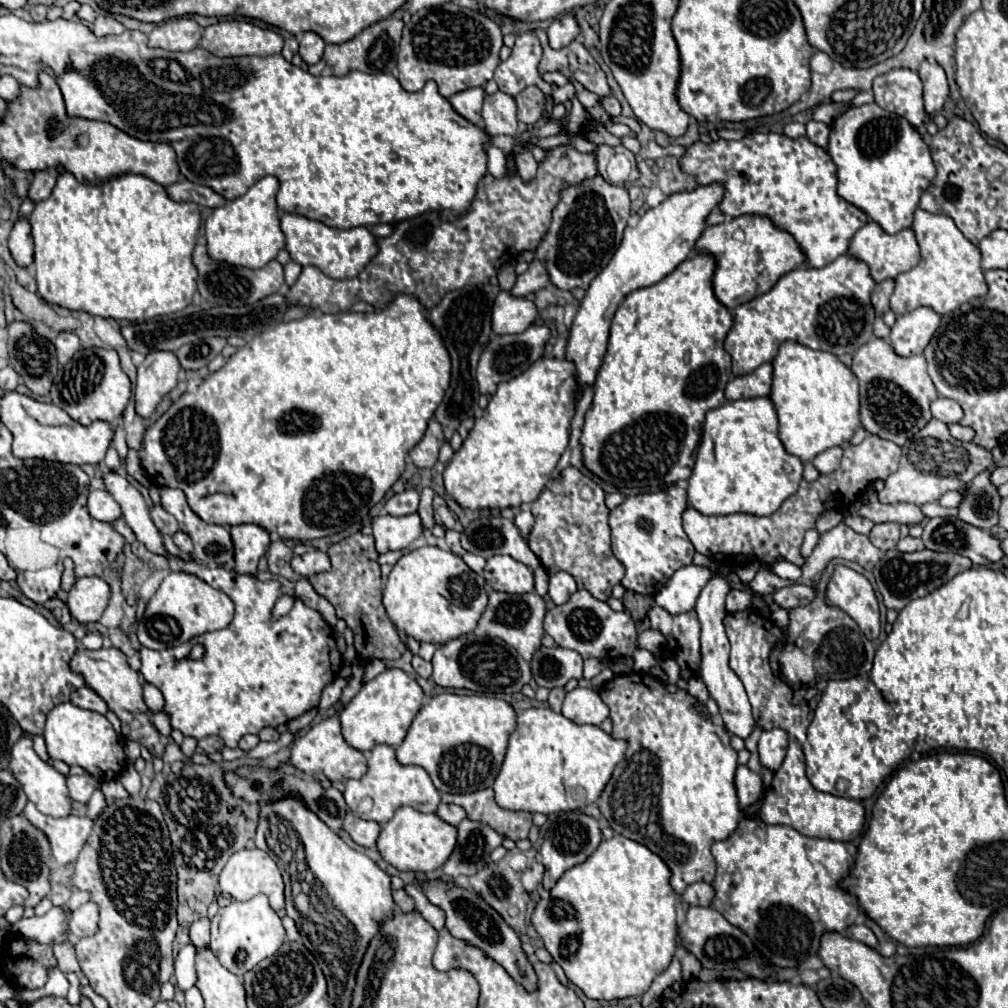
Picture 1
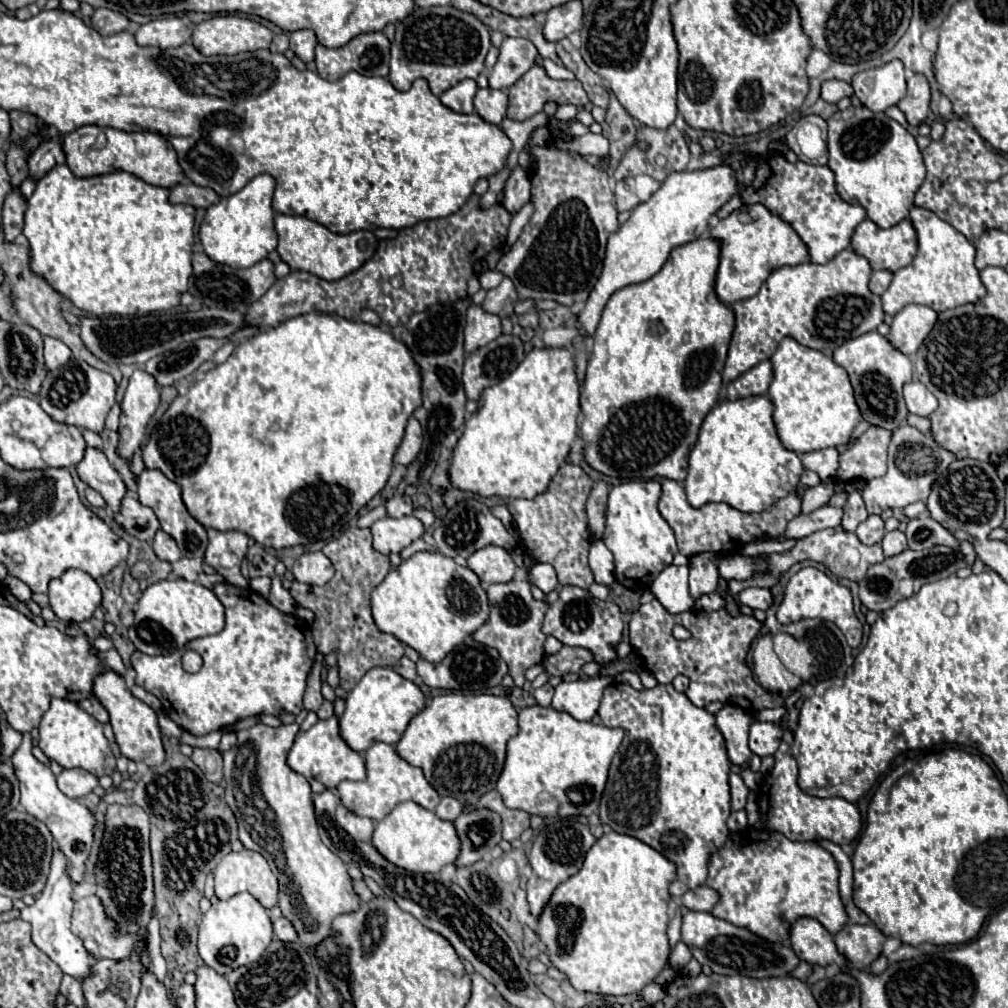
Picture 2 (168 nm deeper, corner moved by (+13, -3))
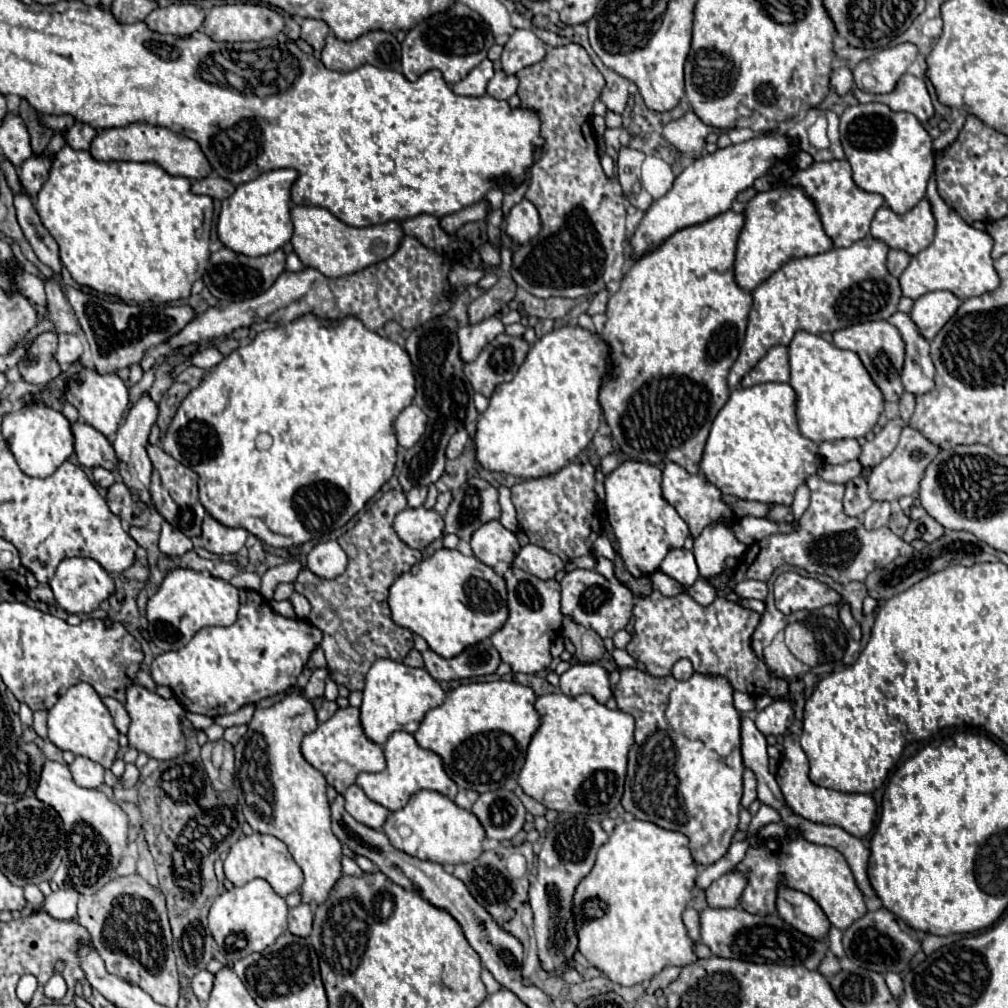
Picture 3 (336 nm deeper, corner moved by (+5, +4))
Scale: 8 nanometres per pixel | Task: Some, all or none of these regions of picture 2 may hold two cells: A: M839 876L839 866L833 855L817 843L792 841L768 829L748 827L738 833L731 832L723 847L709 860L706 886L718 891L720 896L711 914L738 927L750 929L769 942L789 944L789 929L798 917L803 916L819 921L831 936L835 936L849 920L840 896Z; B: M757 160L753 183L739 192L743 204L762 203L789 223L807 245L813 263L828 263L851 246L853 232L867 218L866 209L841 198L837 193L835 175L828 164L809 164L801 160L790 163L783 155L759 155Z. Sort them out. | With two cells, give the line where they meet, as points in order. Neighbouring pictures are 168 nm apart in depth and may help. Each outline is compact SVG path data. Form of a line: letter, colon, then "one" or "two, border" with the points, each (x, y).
A: one
B: one

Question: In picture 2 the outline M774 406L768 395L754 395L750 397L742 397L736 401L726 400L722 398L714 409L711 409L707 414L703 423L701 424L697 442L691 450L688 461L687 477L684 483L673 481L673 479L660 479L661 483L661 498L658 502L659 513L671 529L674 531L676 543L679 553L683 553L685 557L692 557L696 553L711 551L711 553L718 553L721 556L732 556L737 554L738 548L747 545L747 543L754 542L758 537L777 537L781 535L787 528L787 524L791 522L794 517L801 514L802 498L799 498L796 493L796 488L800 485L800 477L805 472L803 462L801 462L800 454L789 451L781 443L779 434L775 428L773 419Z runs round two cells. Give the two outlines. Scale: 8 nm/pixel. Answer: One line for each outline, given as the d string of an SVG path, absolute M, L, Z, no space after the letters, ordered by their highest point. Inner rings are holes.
M768 395L742 397L736 401L722 398L717 406L711 409L701 424L697 442L688 461L684 486L690 505L702 507L706 503L722 502L742 513L756 513L769 511L774 503L796 490L806 469L801 462L800 454L789 451L781 443L773 413L773 402Z
M660 479L661 483L661 498L658 502L659 513L667 523L669 523L671 529L674 531L676 543L679 553L683 553L685 557L692 557L696 553L705 551L711 551L711 553L718 553L721 556L732 556L737 554L738 548L747 545L747 543L754 542L754 539L758 537L777 537L781 535L787 528L787 524L791 522L794 517L801 514L801 502L802 498L797 496L796 490L789 493L787 497L783 497L774 503L773 507L769 511L761 511L756 513L742 513L738 509L734 509L727 503L706 503L702 507L693 507L690 505L689 500L686 497L684 483L673 481L673 479Z

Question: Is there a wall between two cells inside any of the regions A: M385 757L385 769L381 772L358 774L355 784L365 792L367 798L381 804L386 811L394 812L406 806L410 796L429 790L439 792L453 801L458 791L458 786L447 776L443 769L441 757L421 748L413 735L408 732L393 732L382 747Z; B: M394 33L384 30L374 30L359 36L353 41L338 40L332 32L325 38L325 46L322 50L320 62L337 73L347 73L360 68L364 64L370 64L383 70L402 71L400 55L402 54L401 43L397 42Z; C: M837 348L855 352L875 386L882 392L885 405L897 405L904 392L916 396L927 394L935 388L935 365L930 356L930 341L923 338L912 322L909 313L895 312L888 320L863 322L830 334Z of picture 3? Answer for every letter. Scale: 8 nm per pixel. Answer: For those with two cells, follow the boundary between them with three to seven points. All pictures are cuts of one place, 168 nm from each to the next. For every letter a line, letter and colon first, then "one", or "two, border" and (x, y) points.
A: one
B: one
C: two, border (888, 320), (903, 340), (905, 354), (899, 377), (904, 391)

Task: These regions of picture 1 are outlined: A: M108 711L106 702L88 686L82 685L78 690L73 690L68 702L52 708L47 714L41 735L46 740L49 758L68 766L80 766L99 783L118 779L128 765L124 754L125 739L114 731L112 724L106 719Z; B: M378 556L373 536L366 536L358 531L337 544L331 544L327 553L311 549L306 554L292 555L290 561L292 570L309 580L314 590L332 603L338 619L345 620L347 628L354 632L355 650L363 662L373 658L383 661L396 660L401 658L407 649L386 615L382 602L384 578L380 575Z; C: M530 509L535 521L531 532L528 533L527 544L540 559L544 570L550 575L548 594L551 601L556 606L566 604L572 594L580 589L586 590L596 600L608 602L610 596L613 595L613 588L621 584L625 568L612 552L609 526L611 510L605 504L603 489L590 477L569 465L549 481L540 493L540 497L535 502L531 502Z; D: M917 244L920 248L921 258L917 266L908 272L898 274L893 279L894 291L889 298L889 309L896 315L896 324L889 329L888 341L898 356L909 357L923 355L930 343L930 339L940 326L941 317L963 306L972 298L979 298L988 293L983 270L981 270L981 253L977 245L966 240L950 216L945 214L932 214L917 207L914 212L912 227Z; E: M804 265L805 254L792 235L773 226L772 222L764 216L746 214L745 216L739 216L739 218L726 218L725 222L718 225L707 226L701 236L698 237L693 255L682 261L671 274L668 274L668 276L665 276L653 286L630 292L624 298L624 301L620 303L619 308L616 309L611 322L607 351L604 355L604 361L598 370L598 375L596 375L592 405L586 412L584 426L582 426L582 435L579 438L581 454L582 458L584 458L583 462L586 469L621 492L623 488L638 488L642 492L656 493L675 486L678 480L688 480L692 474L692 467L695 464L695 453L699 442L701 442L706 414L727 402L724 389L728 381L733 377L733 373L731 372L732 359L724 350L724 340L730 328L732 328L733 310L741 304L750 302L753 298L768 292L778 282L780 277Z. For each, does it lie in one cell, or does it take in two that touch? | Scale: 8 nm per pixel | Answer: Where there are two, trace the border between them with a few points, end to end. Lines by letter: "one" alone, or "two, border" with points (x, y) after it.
A: two, border (69, 700), (73, 705), (98, 711), (104, 715)
B: two, border (327, 553), (329, 568), (325, 571), (313, 573), (306, 578)
C: two, border (550, 576), (556, 571), (565, 571), (578, 588)
D: two, border (896, 316), (926, 305), (940, 317)
E: two, border (695, 252), (707, 253), (713, 259), (714, 269), (711, 277), (713, 294), (731, 312)

